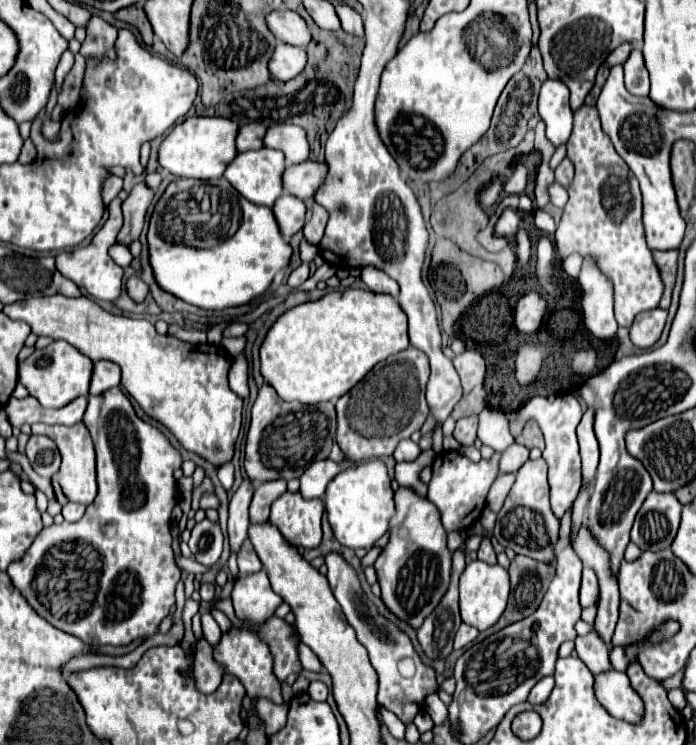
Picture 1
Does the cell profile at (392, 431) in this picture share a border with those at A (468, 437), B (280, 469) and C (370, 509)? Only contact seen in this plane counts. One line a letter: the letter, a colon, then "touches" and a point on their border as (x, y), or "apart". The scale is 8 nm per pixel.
A: apart
B: touches (336, 421)
C: touches (368, 459)

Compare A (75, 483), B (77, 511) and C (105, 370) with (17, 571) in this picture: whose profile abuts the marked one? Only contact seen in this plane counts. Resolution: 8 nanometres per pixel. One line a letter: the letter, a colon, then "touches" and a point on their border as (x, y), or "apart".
A: touches (95, 461)
B: touches (79, 519)
C: touches (104, 390)

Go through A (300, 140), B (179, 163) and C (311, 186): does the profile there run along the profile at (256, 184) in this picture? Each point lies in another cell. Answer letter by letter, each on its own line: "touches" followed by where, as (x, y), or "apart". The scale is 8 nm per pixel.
A: touches (278, 150)
B: touches (229, 162)
C: touches (281, 179)

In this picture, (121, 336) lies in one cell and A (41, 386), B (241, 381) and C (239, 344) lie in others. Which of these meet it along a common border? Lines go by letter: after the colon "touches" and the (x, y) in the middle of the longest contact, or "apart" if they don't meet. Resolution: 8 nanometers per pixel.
A: touches (75, 348)
B: touches (228, 382)
C: touches (226, 350)

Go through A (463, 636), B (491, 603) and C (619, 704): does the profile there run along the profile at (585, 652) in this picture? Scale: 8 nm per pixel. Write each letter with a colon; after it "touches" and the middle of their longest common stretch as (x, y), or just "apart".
A: apart
B: apart
C: touches (603, 671)

